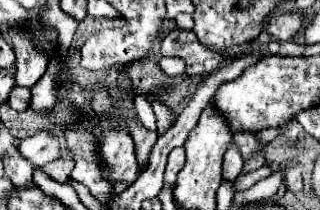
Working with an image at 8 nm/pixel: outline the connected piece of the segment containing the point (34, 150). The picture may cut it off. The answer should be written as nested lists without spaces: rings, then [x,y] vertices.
[[[42,129],[20,143],[20,153],[32,161],[32,165],[46,165],[60,157],[60,141],[54,133]]]

